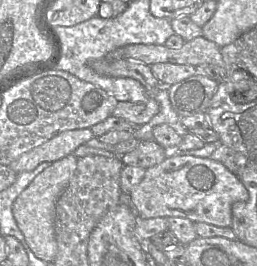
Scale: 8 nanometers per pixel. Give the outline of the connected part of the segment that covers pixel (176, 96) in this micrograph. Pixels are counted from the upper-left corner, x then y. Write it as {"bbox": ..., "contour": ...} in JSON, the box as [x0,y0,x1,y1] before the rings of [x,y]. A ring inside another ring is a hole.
{"bbox":[169,74,218,117],"contour":[[[195,74],[171,85],[169,99],[180,117],[205,113],[218,87],[218,82],[201,74]]]}

